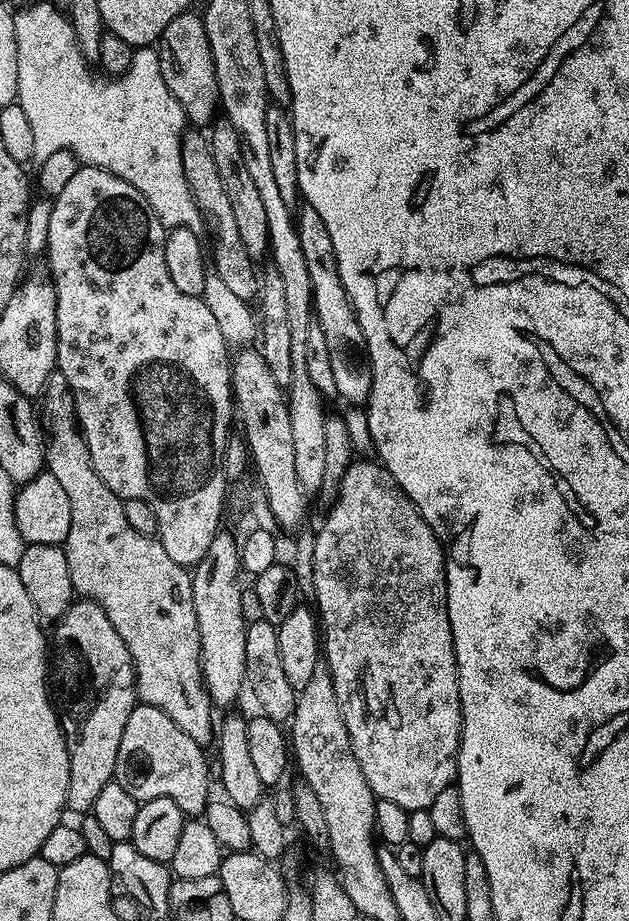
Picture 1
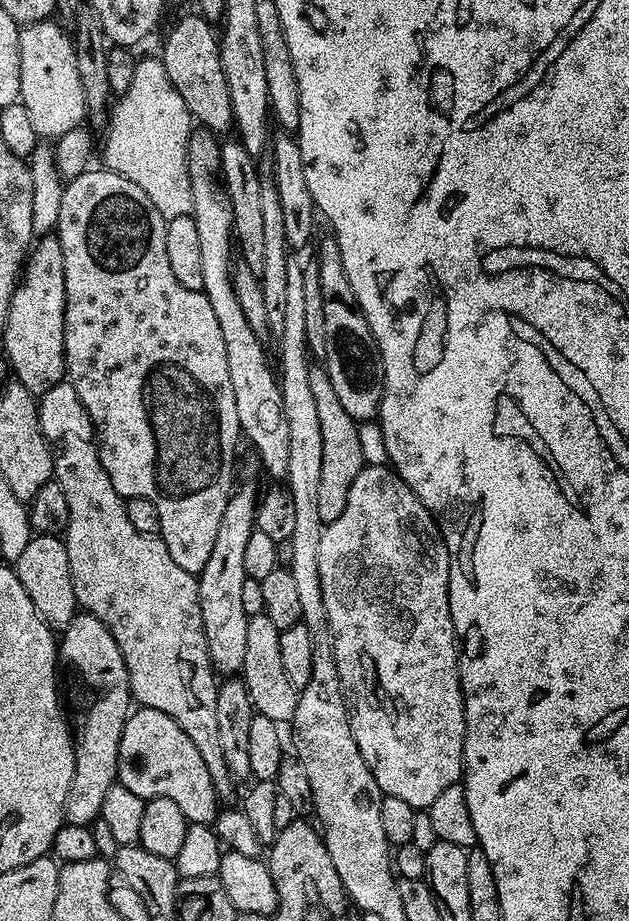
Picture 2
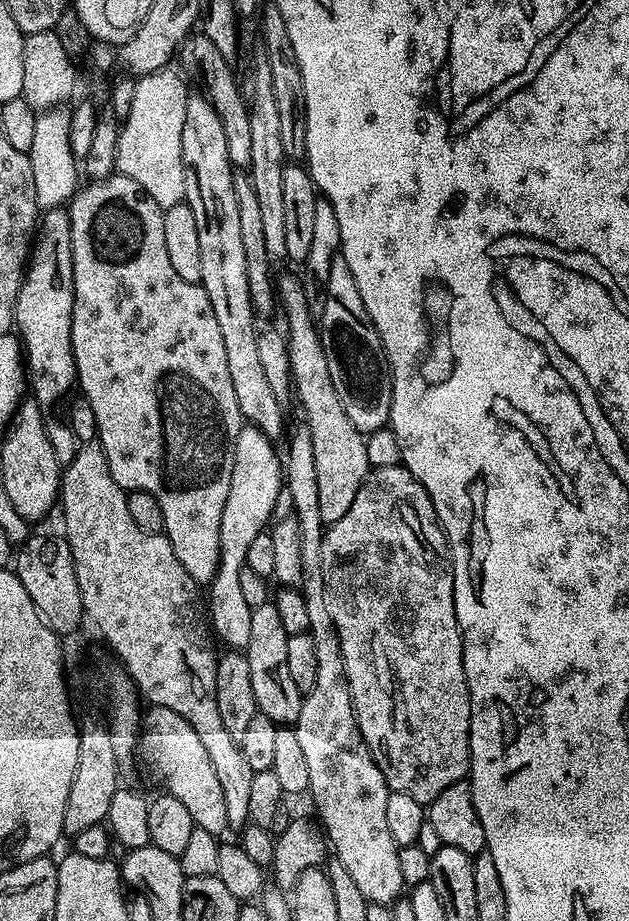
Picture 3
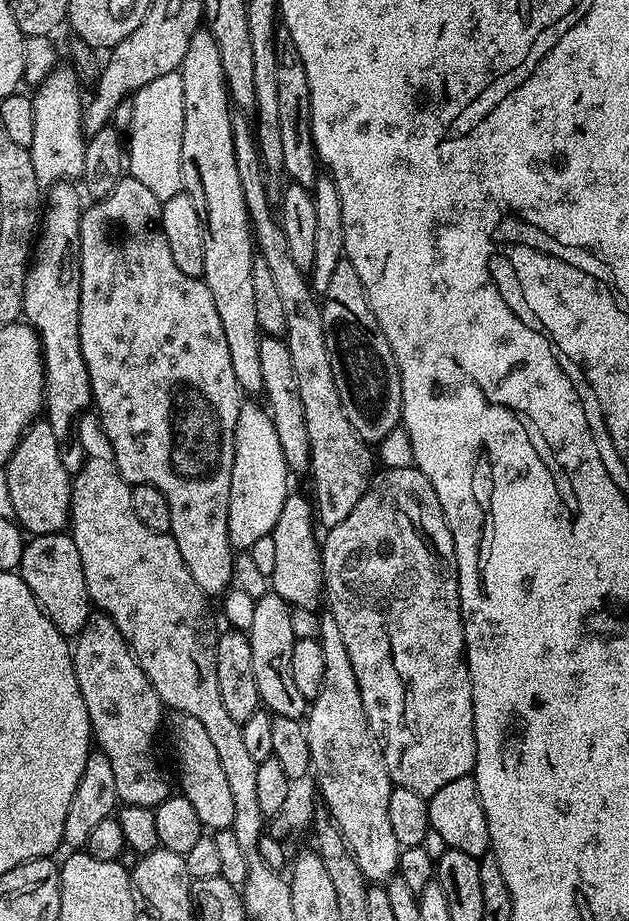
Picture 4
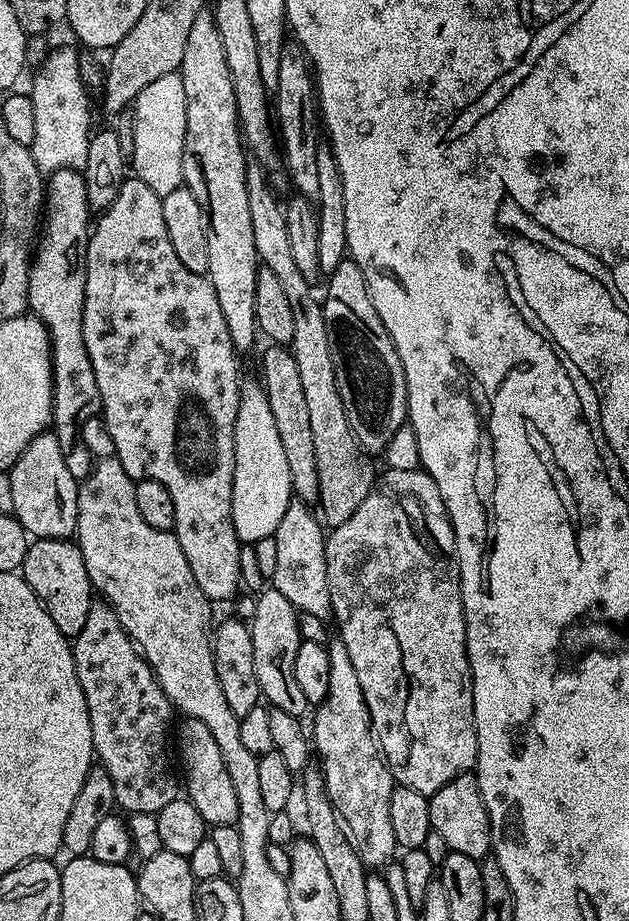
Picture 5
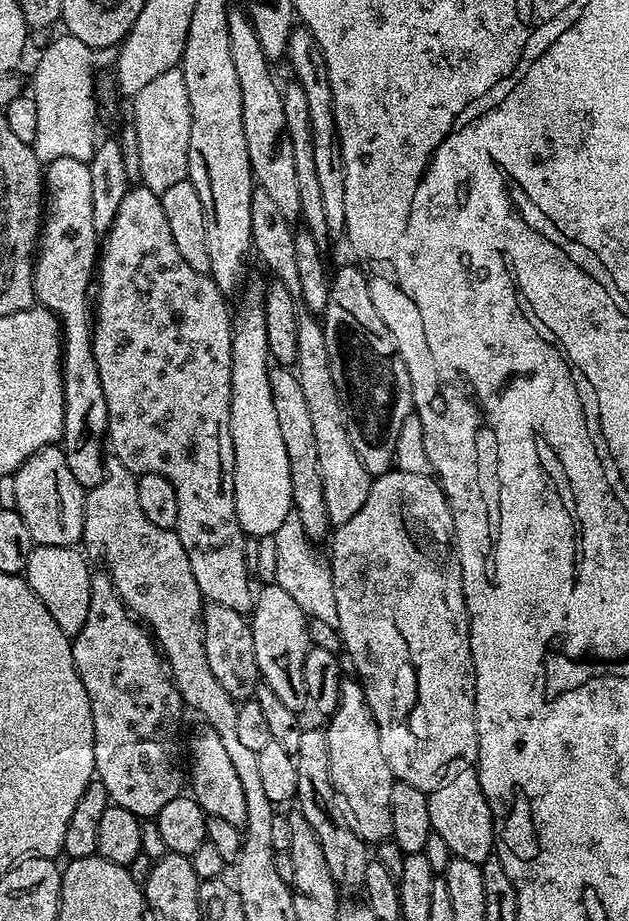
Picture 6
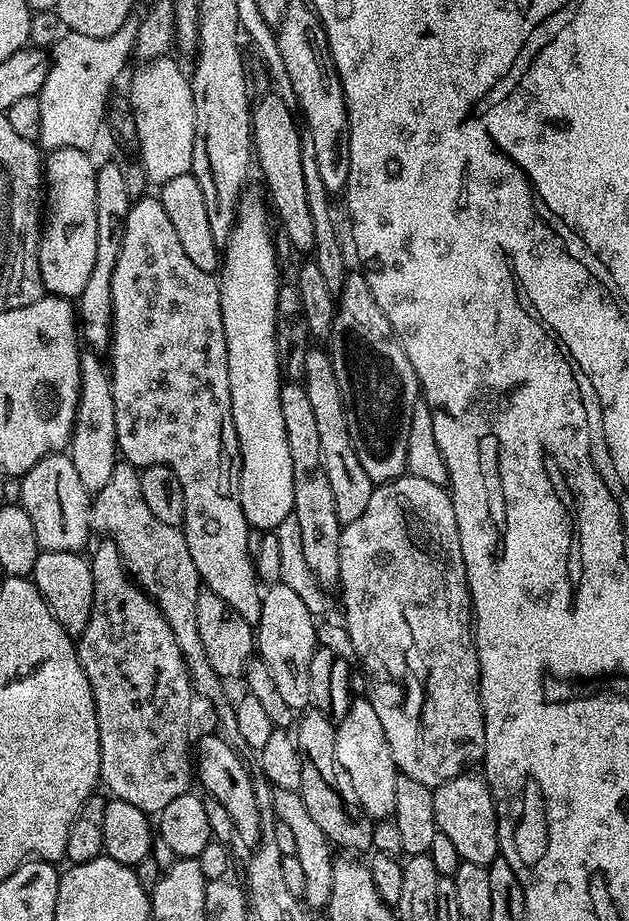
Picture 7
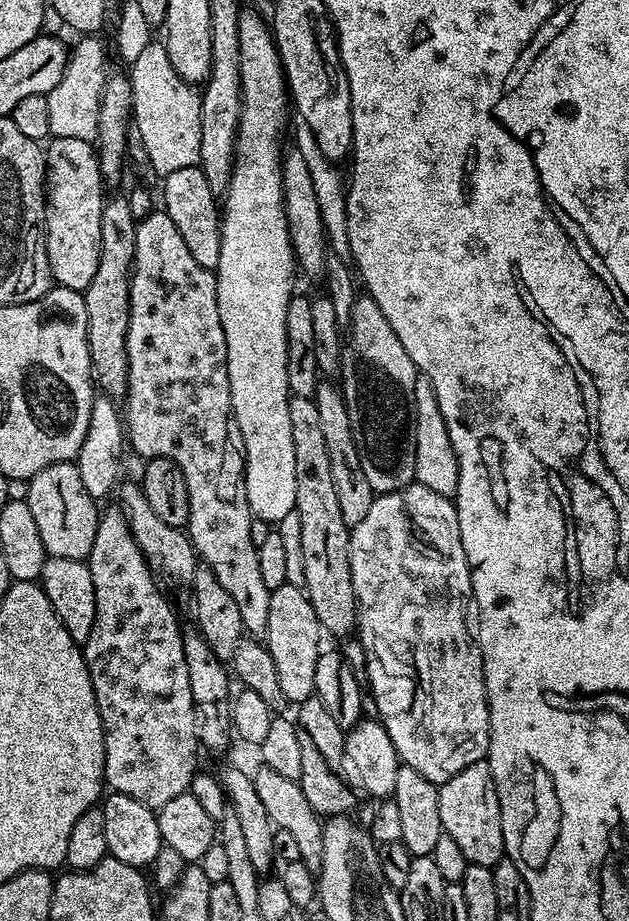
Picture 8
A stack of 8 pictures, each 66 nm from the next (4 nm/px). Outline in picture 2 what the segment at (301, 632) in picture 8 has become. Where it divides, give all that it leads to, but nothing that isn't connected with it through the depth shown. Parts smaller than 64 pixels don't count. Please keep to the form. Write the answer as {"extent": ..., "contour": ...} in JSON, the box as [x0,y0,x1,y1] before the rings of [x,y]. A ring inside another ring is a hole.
{"extent":[242,616,300,722],"contour":[[[268,616],[248,617],[246,658],[242,669],[242,679],[250,694],[253,709],[259,715],[277,722],[291,722],[294,718],[294,710],[298,706],[300,693],[297,688],[290,686],[290,678],[286,678],[286,669],[282,666],[280,633],[280,629],[274,626]]]}

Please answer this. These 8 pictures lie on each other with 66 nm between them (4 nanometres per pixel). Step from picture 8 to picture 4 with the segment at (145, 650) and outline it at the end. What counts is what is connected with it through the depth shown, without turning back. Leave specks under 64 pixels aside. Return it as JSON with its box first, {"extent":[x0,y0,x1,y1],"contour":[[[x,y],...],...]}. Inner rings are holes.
{"extent":[72,614,170,809],"contour":[[[103,614],[89,615],[86,626],[75,637],[72,665],[82,702],[86,702],[92,723],[95,747],[106,754],[110,770],[114,770],[117,801],[121,805],[156,809],[170,794],[164,772],[156,761],[156,752],[152,749],[160,728],[162,732],[166,709],[160,703],[160,695],[146,678],[139,659],[125,643],[111,618]]]}

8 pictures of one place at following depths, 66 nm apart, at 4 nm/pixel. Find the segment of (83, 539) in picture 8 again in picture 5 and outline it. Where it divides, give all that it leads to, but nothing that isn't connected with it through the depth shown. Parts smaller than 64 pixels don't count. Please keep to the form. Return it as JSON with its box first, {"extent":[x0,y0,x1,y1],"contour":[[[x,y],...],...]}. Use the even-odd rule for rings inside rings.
{"extent":[8,434,78,540],"contour":[[[41,434],[14,462],[8,472],[11,497],[14,498],[11,515],[37,540],[67,540],[75,537],[78,522],[78,481],[66,470],[64,455],[55,435]]]}

